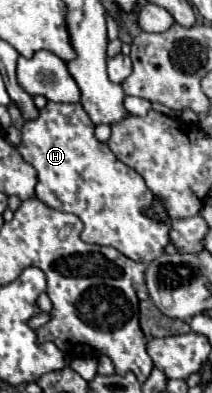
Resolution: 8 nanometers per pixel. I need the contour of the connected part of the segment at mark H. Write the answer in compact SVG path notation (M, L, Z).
M47 102L47 106L39 110L39 118L33 122L25 122L21 130L21 156L37 170L37 198L55 210L79 216L79 220L85 226L81 232L83 242L113 246L127 258L143 264L153 262L165 252L165 246L171 244L171 224L167 220L167 214L165 220L155 220L145 214L155 194L147 188L139 172L119 162L109 150L109 146L93 136L95 124L91 122L91 118L87 118L87 112L81 104Z

